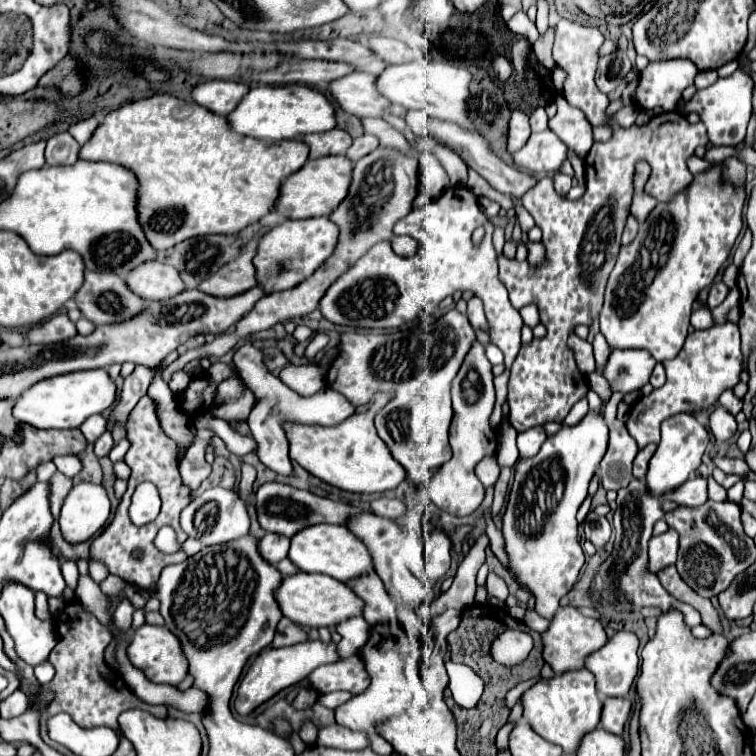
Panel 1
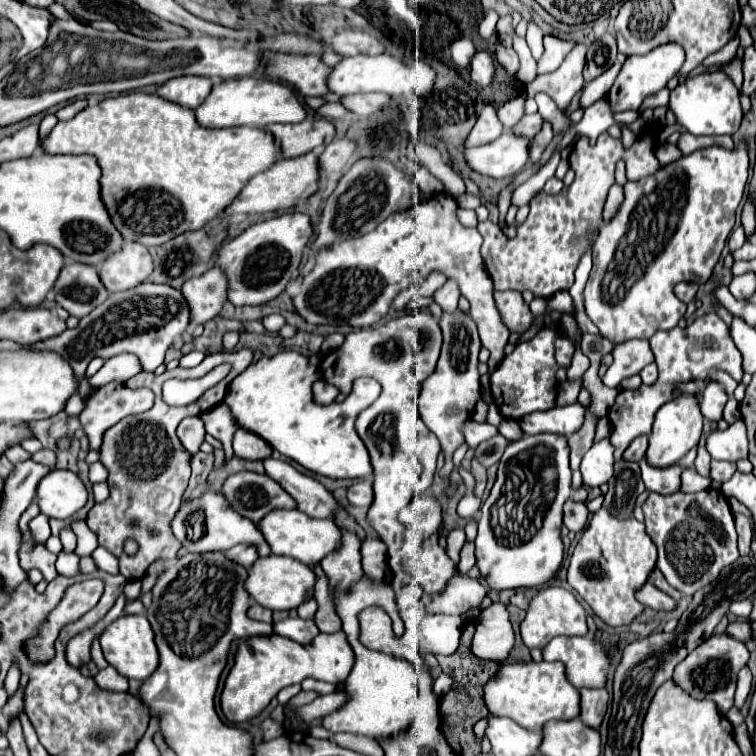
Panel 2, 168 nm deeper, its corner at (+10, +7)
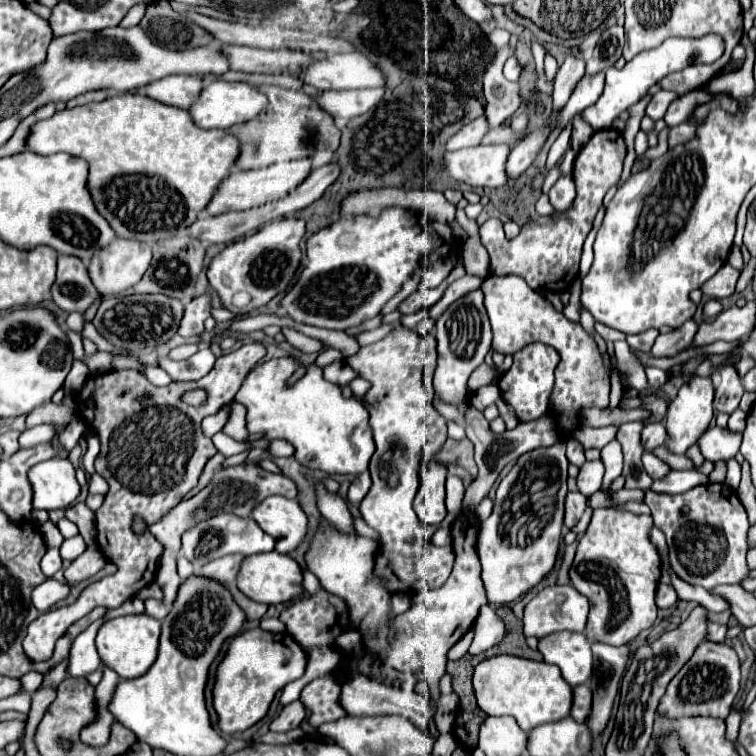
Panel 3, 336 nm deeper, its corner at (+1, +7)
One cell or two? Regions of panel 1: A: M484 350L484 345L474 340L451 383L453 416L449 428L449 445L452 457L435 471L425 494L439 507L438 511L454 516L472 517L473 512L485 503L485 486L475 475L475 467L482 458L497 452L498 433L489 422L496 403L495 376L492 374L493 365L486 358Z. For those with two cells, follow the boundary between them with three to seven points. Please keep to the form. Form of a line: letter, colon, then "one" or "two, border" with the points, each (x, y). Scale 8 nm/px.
A: one

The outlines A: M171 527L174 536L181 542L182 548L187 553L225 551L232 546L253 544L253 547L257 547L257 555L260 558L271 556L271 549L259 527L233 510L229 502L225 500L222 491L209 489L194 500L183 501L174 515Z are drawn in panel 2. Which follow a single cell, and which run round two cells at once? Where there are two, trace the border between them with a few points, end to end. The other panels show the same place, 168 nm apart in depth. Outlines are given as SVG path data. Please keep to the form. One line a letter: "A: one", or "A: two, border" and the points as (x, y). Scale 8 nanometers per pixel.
A: one

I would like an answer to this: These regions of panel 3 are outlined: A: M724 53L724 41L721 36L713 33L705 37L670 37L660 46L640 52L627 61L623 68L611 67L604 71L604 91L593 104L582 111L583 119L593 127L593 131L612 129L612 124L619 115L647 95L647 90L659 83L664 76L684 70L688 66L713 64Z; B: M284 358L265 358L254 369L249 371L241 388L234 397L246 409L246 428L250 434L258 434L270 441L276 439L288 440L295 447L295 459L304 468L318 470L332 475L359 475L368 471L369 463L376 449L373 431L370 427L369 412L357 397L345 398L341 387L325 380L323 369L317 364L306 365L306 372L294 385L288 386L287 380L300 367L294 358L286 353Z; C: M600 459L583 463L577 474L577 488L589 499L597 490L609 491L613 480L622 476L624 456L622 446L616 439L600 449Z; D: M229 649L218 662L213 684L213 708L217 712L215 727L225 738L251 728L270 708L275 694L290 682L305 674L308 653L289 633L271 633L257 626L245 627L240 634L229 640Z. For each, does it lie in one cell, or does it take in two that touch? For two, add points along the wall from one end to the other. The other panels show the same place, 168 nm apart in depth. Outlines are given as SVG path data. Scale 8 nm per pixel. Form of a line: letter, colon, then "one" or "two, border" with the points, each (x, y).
A: one
B: one
C: two, border (600, 459), (604, 468), (600, 488)
D: one

